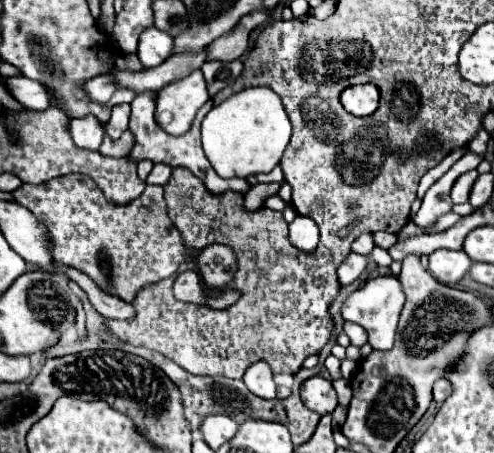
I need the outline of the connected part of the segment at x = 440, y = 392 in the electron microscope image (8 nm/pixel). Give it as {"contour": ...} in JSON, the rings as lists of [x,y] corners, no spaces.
{"contour":[[[438,379],[436,383],[434,383],[434,401],[444,401],[448,395],[452,393],[452,389],[450,389],[450,383],[448,381],[444,381],[444,379]]]}

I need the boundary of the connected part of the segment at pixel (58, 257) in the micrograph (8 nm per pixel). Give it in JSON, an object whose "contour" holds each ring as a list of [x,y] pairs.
{"contour":[[[72,173],[44,185],[22,185],[12,195],[48,227],[56,263],[86,273],[102,291],[122,297],[126,303],[134,301],[146,285],[174,275],[188,255],[166,213],[164,193],[158,185],[146,185],[134,203],[116,205],[104,197],[90,177]]]}

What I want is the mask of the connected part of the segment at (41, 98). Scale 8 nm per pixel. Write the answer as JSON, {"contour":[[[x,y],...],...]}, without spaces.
{"contour":[[[8,77],[4,79],[4,85],[14,99],[18,99],[22,105],[26,105],[32,111],[44,111],[52,107],[50,93],[38,81],[32,81],[26,77]]]}

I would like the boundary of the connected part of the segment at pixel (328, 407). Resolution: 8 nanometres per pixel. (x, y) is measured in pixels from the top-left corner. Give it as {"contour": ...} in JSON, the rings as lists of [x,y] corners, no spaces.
{"contour":[[[318,375],[310,377],[308,381],[302,383],[300,395],[302,395],[304,405],[308,409],[316,411],[318,415],[330,415],[338,405],[338,397],[336,397],[332,383],[324,377],[318,377]]]}

